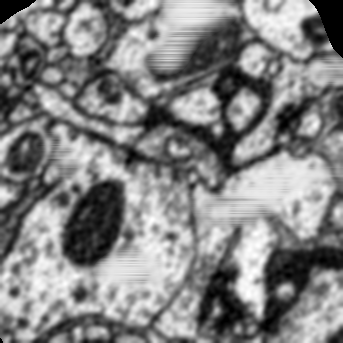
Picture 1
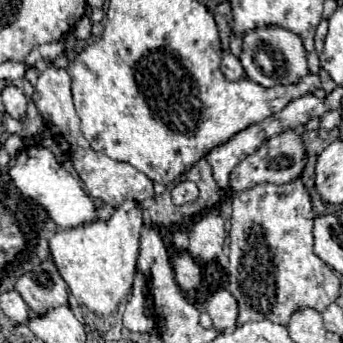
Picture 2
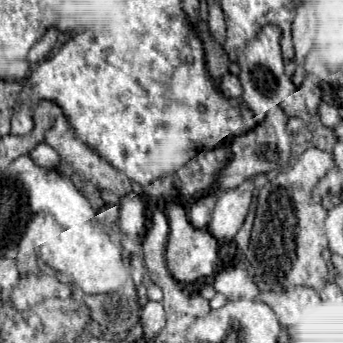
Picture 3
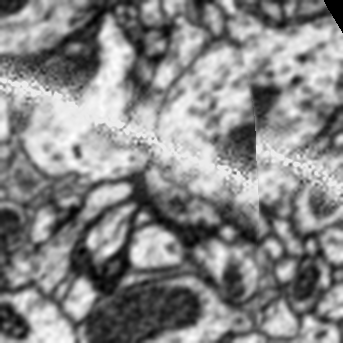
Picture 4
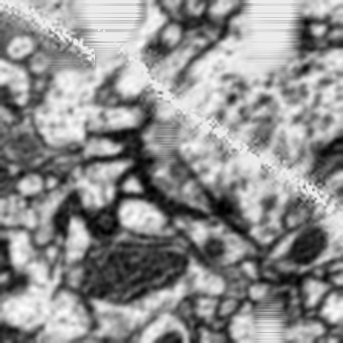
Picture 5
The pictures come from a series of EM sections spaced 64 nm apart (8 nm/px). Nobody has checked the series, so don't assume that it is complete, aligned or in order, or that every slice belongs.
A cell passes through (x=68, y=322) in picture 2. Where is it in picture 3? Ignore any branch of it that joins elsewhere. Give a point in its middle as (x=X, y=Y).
(x=31, y=288)

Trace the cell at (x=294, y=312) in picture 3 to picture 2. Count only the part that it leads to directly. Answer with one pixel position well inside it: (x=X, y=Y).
(x=307, y=327)

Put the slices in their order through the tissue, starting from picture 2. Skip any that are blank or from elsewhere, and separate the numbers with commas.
2, 1, 4, 5, 3

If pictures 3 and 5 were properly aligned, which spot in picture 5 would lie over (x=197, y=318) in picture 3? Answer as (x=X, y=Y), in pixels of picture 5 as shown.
(x=34, y=231)

